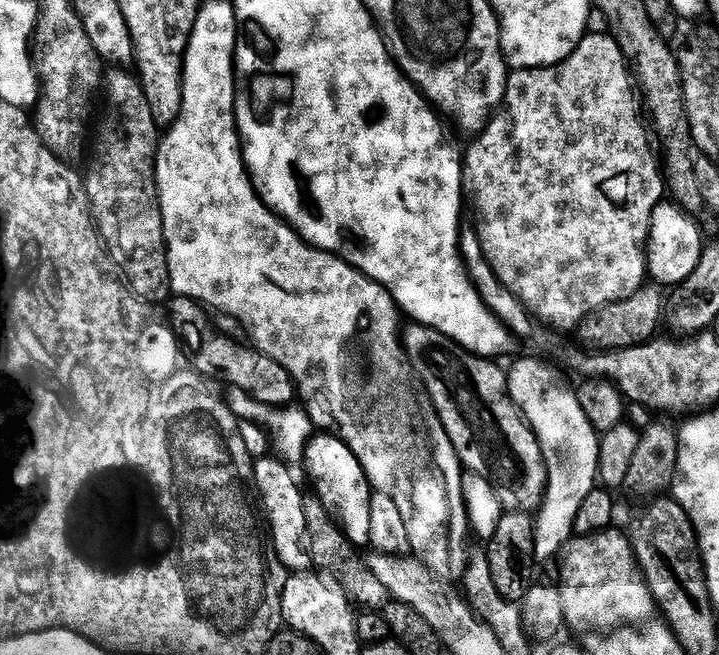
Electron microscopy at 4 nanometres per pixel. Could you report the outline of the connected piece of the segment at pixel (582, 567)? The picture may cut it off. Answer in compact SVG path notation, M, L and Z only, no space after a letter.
M601 530L591 535L582 536L582 542L576 541L575 538L569 540L562 549L562 559L566 562L566 569L578 574L584 572L585 585L582 588L580 604L596 604L600 613L602 611L607 612L607 610L616 610L622 622L632 622L636 615L648 616L651 612L655 613L657 606L651 592L648 591L648 583L644 581L640 565L636 563L636 552L632 548L631 539L625 533L623 536L620 532L612 531Z

